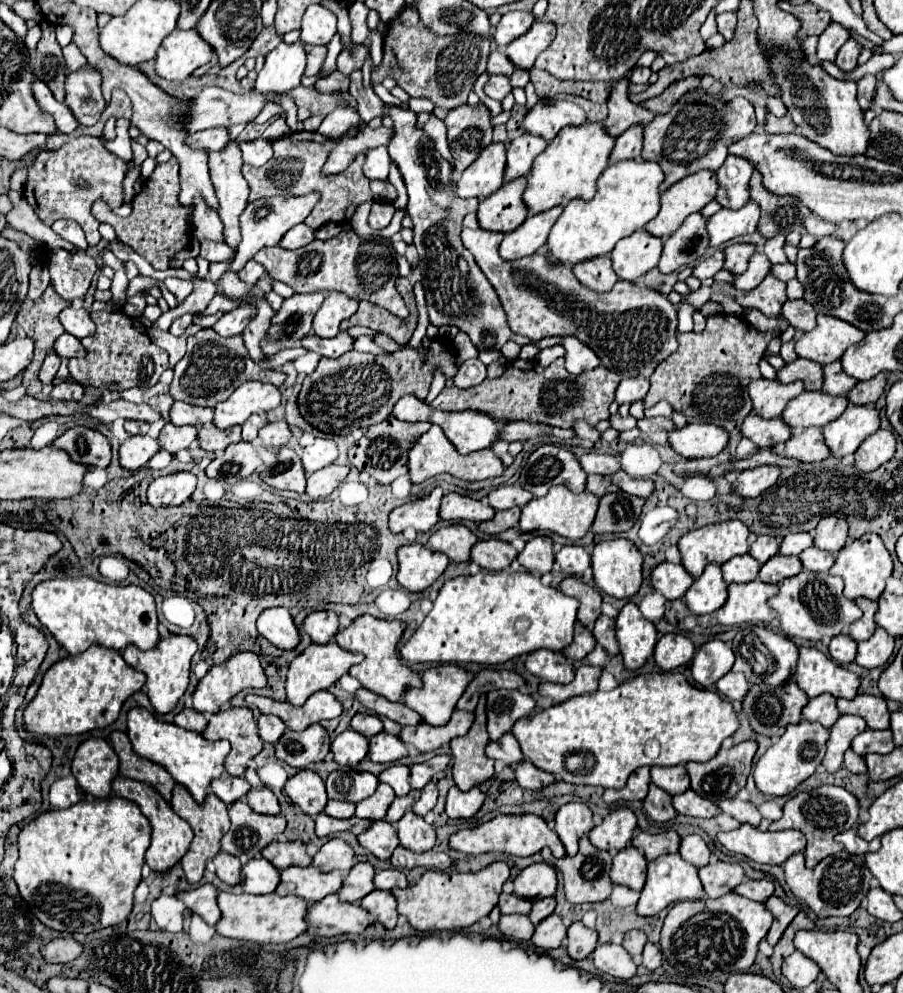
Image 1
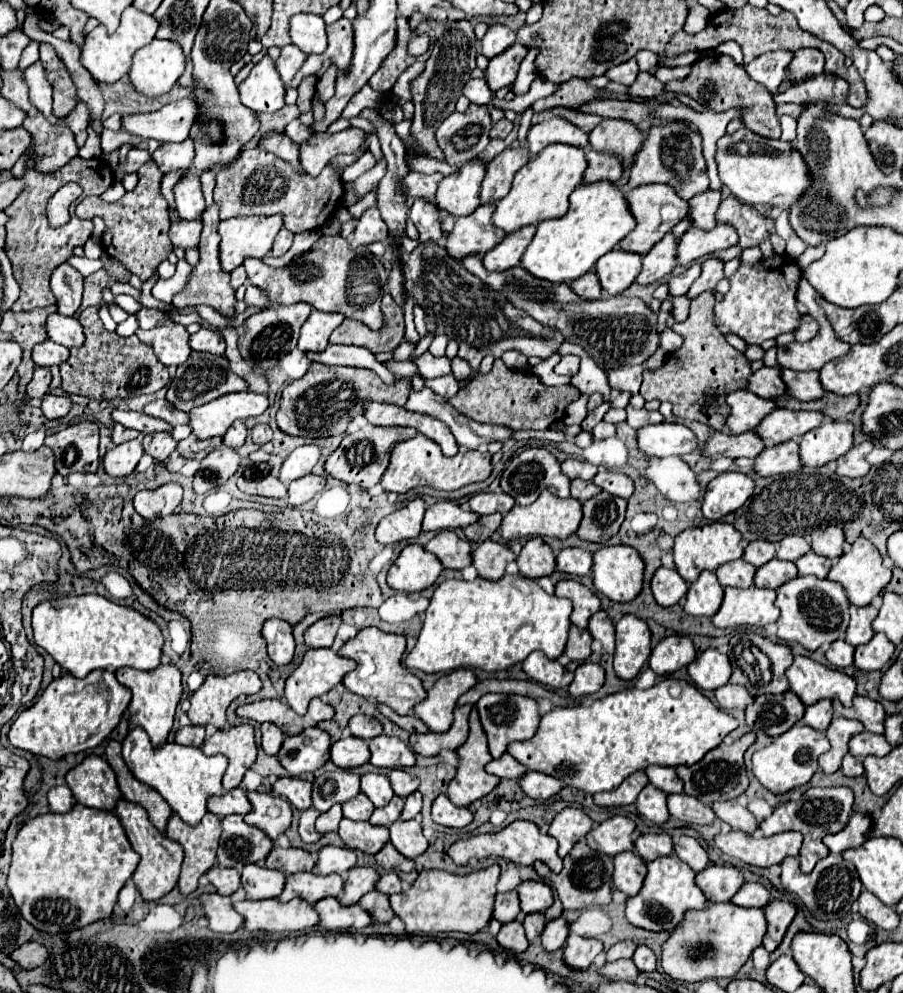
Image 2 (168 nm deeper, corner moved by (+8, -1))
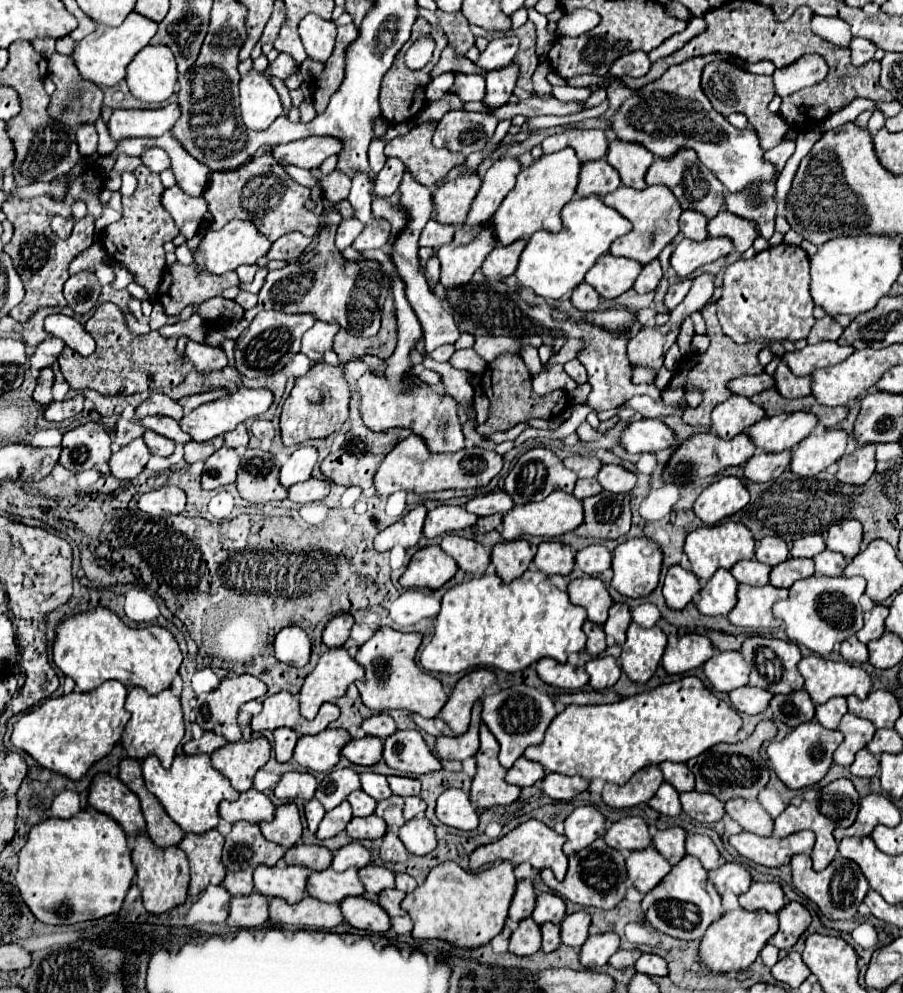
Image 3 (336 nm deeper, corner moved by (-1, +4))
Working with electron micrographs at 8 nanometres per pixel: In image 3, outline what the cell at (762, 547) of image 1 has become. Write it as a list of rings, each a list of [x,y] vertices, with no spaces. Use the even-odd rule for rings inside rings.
[[[768,536],[764,540],[760,540],[758,548],[756,548],[756,560],[768,566],[778,566],[780,562],[788,560],[788,546],[782,538],[778,536]]]

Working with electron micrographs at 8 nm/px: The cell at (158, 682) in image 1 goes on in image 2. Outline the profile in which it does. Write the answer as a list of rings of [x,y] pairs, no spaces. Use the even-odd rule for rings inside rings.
[[[161,663],[159,667],[155,667],[153,671],[137,671],[137,669],[129,669],[129,667],[121,667],[121,671],[117,671],[117,681],[125,687],[131,689],[133,699],[131,699],[131,725],[139,725],[147,731],[147,735],[151,737],[151,743],[155,747],[159,747],[161,743],[167,741],[167,733],[173,727],[173,717],[175,717],[175,709],[177,703],[181,699],[183,687],[181,687],[181,671],[175,663]]]

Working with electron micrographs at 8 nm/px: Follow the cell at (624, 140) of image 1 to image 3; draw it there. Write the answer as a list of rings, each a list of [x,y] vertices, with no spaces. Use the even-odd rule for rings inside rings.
[[[596,160],[582,166],[580,182],[576,186],[576,196],[584,198],[586,194],[598,194],[602,198],[614,192],[618,186],[620,186],[618,172],[606,160]]]

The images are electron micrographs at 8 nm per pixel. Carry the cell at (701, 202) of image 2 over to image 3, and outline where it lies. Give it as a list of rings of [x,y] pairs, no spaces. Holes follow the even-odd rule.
[[[684,210],[680,216],[680,232],[688,240],[694,240],[694,242],[702,242],[708,238],[706,224],[708,224],[706,216],[702,216],[700,212],[694,212],[694,210]]]

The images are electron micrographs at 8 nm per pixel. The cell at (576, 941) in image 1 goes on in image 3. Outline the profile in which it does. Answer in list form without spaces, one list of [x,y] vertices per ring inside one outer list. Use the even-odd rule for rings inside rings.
[[[614,932],[590,936],[586,940],[586,944],[580,948],[580,964],[586,970],[608,964],[610,956],[618,950],[618,944],[620,944],[620,940],[618,940],[618,934],[614,934]]]

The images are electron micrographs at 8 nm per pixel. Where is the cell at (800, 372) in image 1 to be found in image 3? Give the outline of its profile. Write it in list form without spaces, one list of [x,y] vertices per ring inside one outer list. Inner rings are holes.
[[[760,374],[760,376],[740,376],[740,378],[734,378],[728,382],[728,390],[732,390],[732,394],[738,394],[738,396],[746,396],[746,398],[752,398],[754,394],[766,390],[766,388],[772,388],[774,386],[774,378],[768,376],[768,374]]]

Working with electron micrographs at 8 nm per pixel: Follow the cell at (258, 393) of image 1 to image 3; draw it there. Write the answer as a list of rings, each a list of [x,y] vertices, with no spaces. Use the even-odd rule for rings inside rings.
[[[240,388],[236,394],[230,394],[230,396],[224,396],[220,400],[214,400],[214,402],[208,402],[208,404],[202,404],[198,406],[196,410],[192,410],[190,414],[186,414],[182,420],[180,420],[180,428],[184,432],[188,432],[192,436],[192,440],[196,442],[206,442],[214,436],[224,436],[226,432],[234,430],[240,422],[248,420],[248,418],[256,418],[260,414],[264,414],[270,404],[272,404],[274,396],[270,390],[264,390],[264,388]]]

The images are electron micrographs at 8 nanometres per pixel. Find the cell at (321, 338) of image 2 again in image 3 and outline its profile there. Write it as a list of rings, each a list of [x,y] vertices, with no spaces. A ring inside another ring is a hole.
[[[316,322],[304,336],[302,336],[302,354],[306,354],[312,362],[320,362],[324,352],[332,348],[332,338],[340,330],[338,324]]]

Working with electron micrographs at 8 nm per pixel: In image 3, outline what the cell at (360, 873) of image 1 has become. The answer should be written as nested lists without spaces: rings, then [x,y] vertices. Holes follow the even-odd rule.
[[[366,866],[358,874],[366,888],[366,894],[378,894],[386,888],[394,888],[396,874],[384,866]]]

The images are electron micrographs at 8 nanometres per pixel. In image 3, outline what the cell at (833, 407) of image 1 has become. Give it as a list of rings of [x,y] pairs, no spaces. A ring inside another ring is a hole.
[[[790,412],[790,414],[772,416],[772,418],[762,418],[760,422],[756,422],[746,430],[746,436],[754,442],[758,450],[782,452],[782,450],[794,448],[816,426],[818,426],[818,420],[814,414]]]

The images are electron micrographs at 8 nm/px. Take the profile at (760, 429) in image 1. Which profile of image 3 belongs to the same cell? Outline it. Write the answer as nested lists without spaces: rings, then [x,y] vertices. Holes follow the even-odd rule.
[[[742,432],[730,440],[722,440],[714,434],[694,434],[690,436],[686,442],[682,442],[672,454],[674,458],[670,456],[668,464],[664,466],[662,470],[662,480],[668,484],[668,482],[678,482],[678,484],[700,484],[704,482],[704,478],[708,476],[716,476],[718,472],[722,472],[724,468],[730,468],[730,466],[740,466],[744,464],[752,454],[756,452],[754,444],[750,442],[750,438]]]

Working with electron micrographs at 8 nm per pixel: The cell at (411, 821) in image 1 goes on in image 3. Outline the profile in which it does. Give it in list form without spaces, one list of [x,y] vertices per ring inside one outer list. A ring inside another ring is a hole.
[[[416,816],[416,818],[408,820],[400,828],[398,834],[400,834],[400,840],[404,842],[404,846],[410,854],[424,856],[424,854],[430,854],[436,848],[434,824],[424,816]]]

